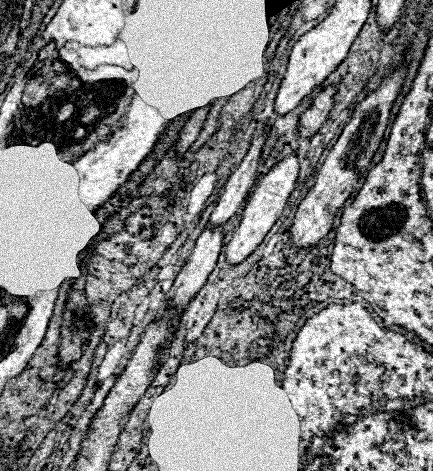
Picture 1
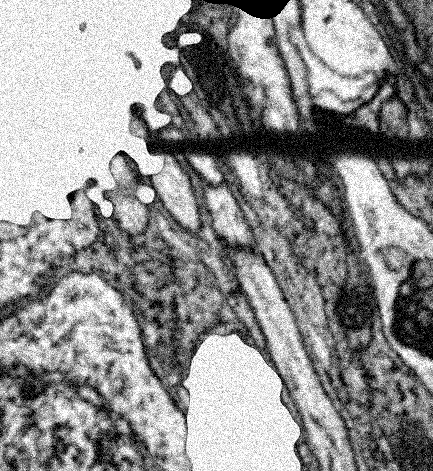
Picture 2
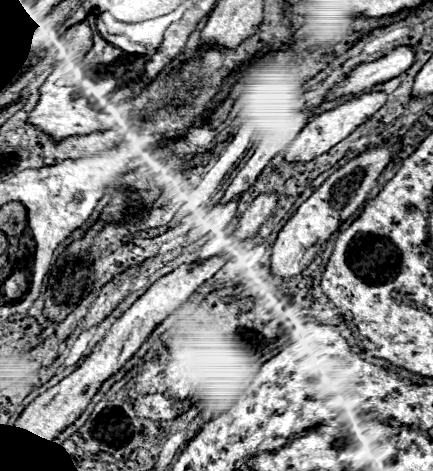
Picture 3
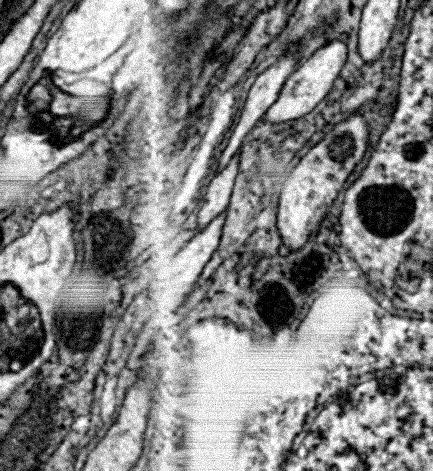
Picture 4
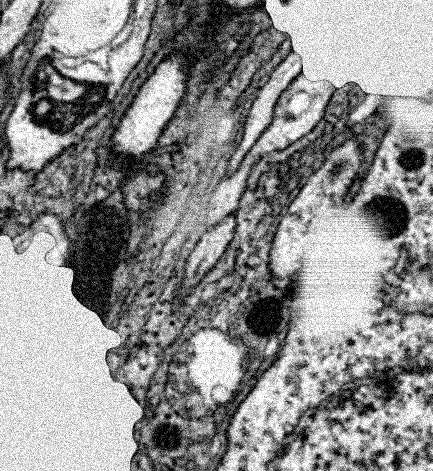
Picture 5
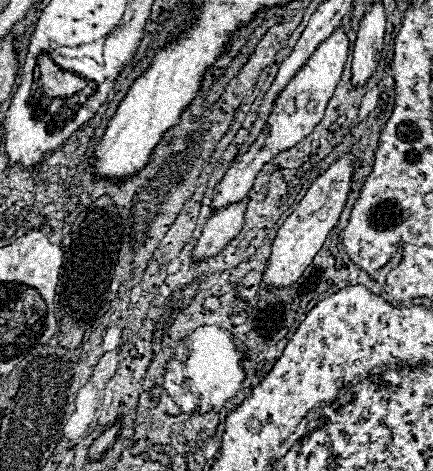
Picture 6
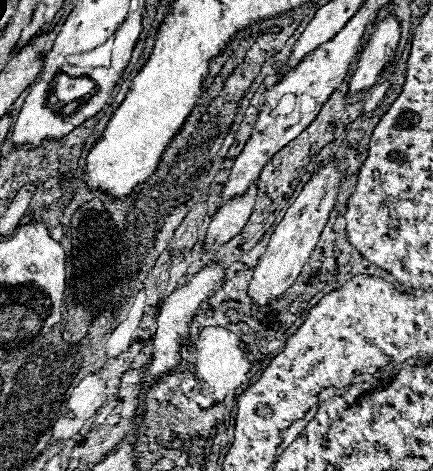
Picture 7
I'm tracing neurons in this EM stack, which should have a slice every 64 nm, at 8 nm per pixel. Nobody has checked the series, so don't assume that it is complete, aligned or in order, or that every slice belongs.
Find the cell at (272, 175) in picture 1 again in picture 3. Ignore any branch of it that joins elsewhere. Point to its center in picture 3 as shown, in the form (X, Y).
(258, 213)

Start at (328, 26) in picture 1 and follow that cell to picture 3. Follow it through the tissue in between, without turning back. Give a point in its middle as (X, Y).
(364, 75)

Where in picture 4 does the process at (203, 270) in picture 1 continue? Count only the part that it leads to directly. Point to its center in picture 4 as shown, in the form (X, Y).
(219, 191)

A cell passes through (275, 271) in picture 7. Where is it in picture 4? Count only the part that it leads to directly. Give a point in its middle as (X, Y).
(311, 190)

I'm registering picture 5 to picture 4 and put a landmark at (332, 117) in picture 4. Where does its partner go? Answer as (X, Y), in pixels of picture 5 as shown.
(332, 133)

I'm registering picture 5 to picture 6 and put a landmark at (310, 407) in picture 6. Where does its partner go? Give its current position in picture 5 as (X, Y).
(312, 395)

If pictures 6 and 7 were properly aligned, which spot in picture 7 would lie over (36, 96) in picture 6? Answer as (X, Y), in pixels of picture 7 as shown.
(46, 103)

